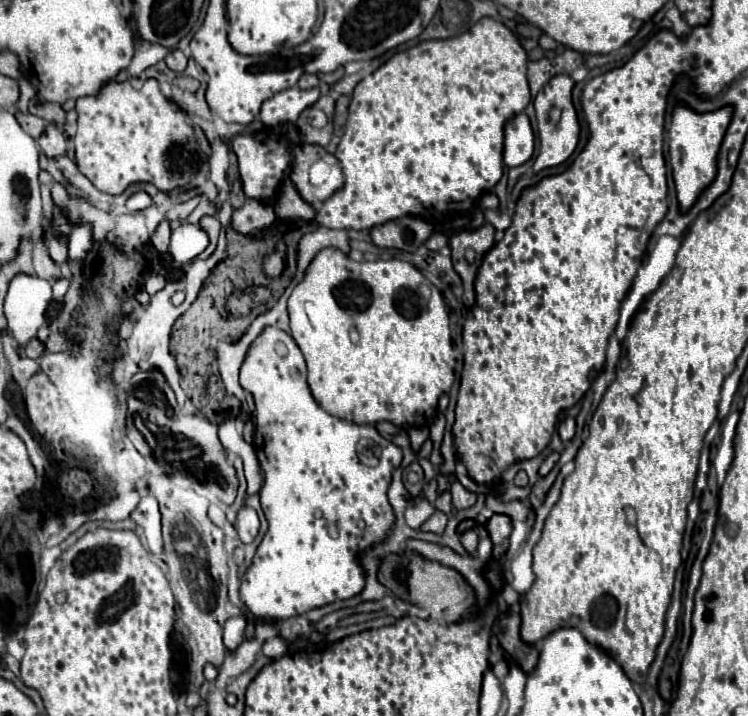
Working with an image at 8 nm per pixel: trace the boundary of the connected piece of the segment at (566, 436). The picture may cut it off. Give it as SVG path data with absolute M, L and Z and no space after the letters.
M564 418L562 422L560 422L560 426L558 426L558 434L560 434L560 438L562 438L562 442L568 442L568 440L572 440L574 438L574 432L576 432L576 422L574 422L574 418Z

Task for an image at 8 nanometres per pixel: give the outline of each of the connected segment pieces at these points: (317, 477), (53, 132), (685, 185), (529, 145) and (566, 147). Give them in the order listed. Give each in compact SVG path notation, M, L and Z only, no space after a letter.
M276 326L264 328L250 346L240 368L240 384L252 392L256 402L254 426L256 436L262 438L258 458L264 470L260 502L270 524L252 566L242 576L240 598L246 610L256 618L284 620L304 614L310 608L356 596L364 588L364 574L356 562L356 554L384 540L394 524L386 490L392 480L392 470L402 462L400 448L384 440L374 426L358 426L328 414L308 388L306 362L298 344Z
M54 124L46 126L46 132L38 138L40 148L54 148L54 150L46 150L46 154L50 158L58 158L66 154L66 138L58 132L58 128Z
M676 104L672 112L668 144L670 144L670 164L676 184L676 196L682 214L686 214L698 202L702 192L714 182L718 172L718 152L730 126L730 120L732 120L732 106L698 114L692 108L686 108L684 104Z
M522 112L504 128L504 164L508 168L528 162L534 154L534 132L528 116Z
M566 74L552 78L534 98L534 108L536 108L536 120L538 120L538 138L540 138L540 152L538 158L534 160L534 174L542 172L544 168L554 168L566 162L580 140L580 122L578 114L572 102L572 90L574 90L574 80L568 78Z

